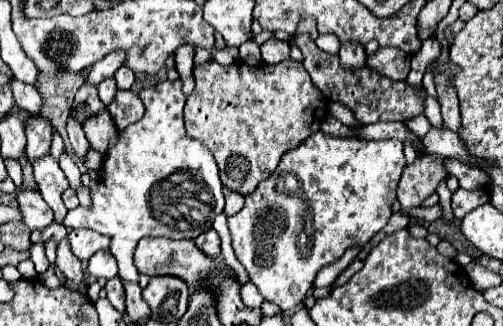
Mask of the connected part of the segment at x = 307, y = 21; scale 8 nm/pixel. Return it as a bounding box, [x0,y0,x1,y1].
[297,18,319,40]

